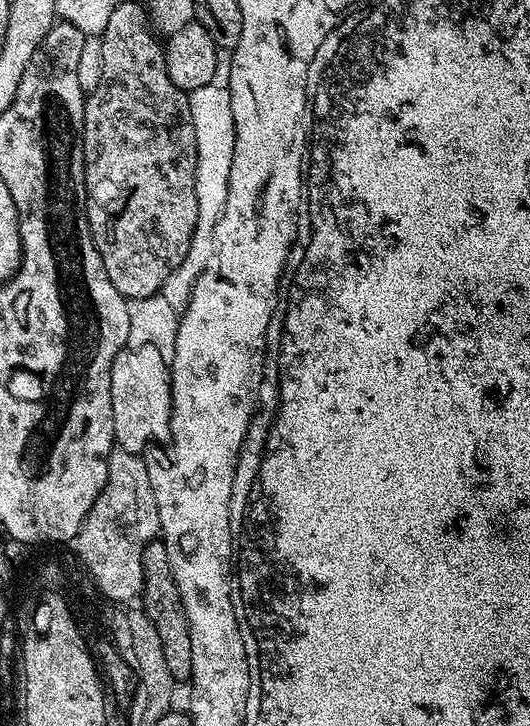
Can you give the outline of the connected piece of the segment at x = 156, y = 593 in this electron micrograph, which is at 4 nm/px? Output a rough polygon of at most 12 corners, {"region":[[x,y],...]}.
{"region":[[163,539],[144,547],[142,607],[173,680],[191,681],[190,626]]}

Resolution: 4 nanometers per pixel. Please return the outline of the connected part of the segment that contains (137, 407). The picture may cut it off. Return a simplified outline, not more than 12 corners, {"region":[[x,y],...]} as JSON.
{"region":[[125,347],[110,370],[114,444],[171,437],[172,373]]}

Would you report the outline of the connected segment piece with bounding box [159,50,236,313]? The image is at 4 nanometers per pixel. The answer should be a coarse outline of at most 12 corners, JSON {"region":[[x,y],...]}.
{"region":[[231,55],[188,93],[198,222],[159,291],[177,313],[212,262],[236,141]]}

